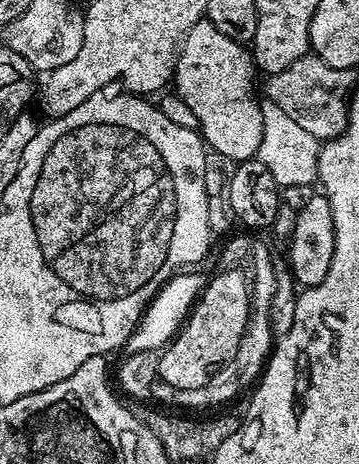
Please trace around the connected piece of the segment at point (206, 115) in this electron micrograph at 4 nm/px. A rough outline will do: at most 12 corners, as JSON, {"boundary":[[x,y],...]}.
{"boundary":[[206,18],[173,88],[214,151],[258,157],[253,56]]}

